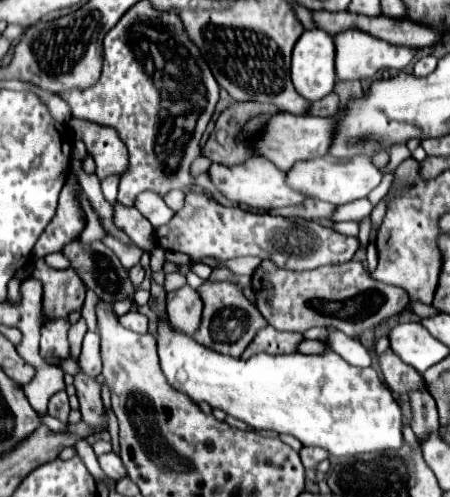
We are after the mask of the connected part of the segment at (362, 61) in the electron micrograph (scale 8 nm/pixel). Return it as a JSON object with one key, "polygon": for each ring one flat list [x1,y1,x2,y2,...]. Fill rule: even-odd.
{"polygon":[[357,29,343,31,341,35,335,35,333,39,335,39,335,49,337,49,335,69,337,69,339,81,371,79,375,73,379,73,383,69,401,71,411,63,411,57,413,57,413,49,411,47,397,47,397,45,385,43,381,39,373,39,371,35,365,35,363,31,357,31]]}

